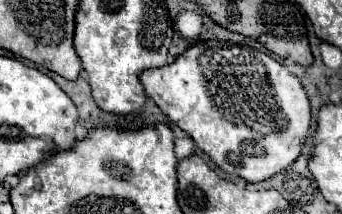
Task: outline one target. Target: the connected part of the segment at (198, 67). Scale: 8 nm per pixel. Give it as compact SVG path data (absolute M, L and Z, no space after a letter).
M205 40L189 46L171 64L141 72L147 96L187 132L227 174L261 182L299 156L311 124L301 82L265 50L247 44Z

